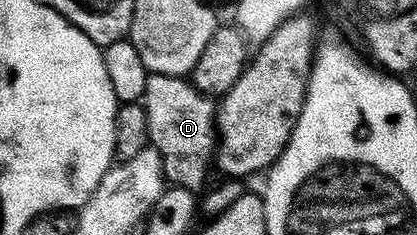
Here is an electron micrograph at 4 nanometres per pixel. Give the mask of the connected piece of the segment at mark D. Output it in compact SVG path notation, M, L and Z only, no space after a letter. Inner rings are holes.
M151 73L142 105L148 118L148 142L161 154L167 181L175 187L199 191L204 186L208 160L211 161L216 148L215 101L183 77Z

